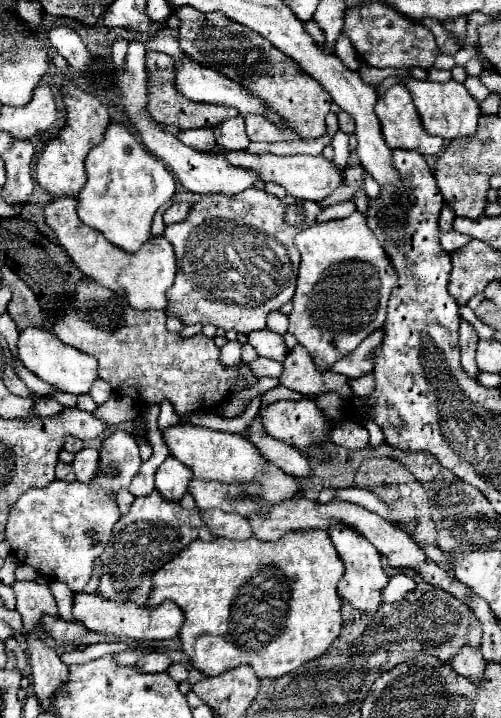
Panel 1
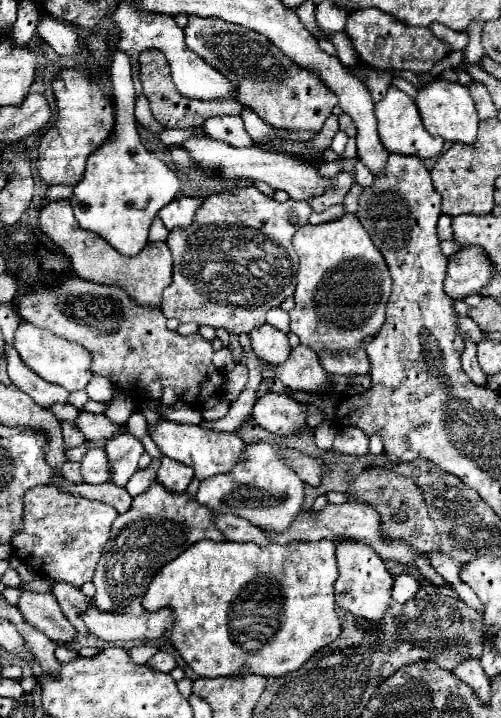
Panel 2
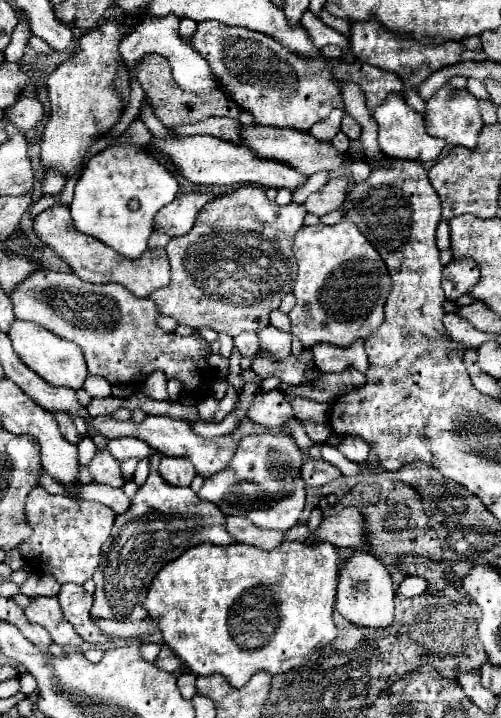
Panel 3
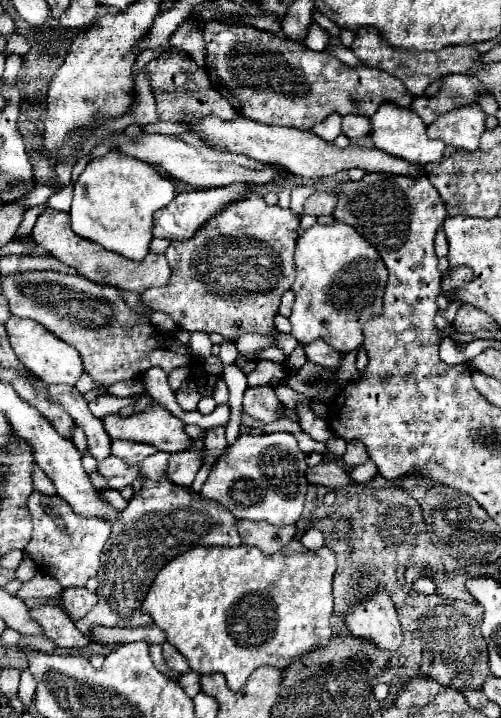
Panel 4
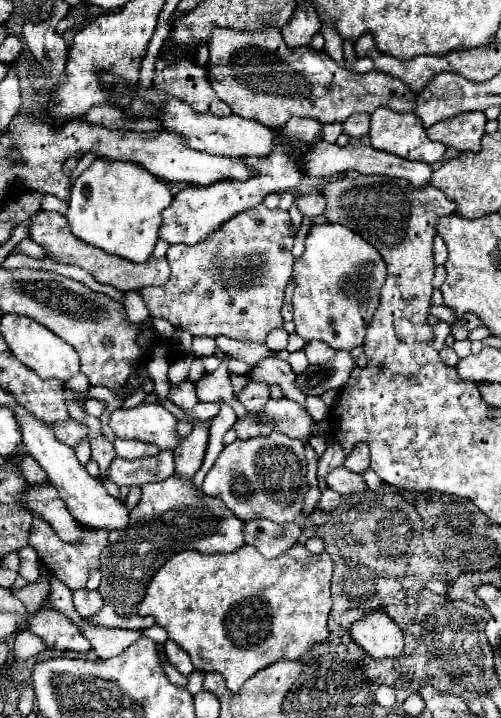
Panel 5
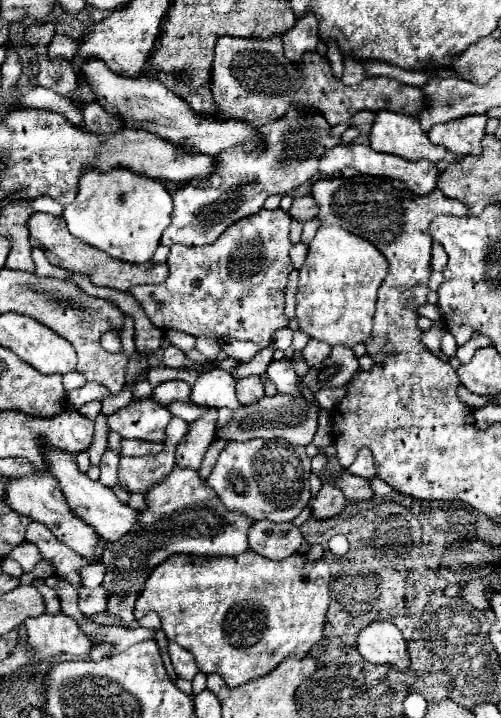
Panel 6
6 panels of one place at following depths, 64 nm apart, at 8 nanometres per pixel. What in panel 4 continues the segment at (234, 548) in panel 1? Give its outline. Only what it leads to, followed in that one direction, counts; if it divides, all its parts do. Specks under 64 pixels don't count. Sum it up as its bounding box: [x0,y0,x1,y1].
[142,540,336,690]

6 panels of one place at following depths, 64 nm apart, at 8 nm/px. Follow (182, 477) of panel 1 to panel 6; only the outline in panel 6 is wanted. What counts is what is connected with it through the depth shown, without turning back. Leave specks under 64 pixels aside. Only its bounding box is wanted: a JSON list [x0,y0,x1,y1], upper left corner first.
[176,408,218,470]

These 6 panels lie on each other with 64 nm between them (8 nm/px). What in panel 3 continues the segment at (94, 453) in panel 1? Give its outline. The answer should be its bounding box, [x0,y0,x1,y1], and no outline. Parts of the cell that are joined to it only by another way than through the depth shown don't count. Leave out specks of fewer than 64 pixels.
[88,450,124,486]

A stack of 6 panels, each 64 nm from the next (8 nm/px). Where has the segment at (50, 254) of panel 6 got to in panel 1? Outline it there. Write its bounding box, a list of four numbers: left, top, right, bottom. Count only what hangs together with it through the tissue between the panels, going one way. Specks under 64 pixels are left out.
[46,198,176,310]

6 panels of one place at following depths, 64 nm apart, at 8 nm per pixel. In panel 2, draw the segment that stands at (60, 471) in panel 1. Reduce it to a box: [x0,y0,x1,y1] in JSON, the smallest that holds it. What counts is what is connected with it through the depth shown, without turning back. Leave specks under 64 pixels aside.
[60,462,83,483]

